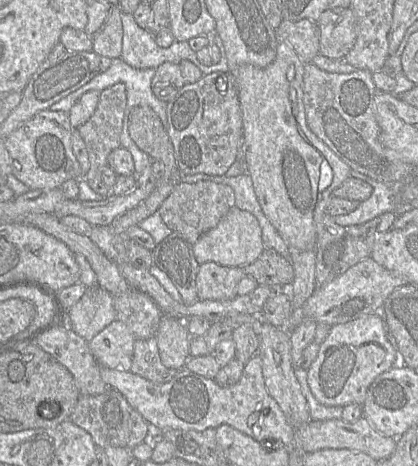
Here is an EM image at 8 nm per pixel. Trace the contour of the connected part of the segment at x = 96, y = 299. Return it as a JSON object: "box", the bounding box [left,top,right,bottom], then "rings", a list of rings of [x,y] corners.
{"box":[67,286,117,342],"rings":[[[100,286],[87,289],[82,298],[68,309],[67,325],[90,342],[105,327],[117,320],[113,296]]]}

